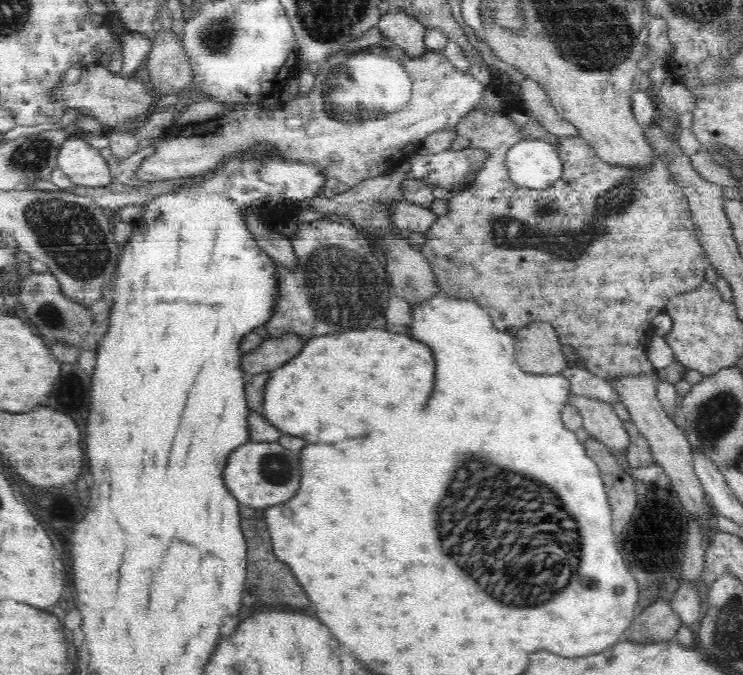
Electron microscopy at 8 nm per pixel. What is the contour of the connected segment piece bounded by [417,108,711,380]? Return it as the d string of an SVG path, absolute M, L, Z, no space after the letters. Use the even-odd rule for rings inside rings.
M474 108L455 124L454 129L457 139L467 138L467 144L471 148L487 150L489 157L484 161L483 167L470 186L461 188L460 192L458 190L456 192L450 191L452 198L446 202L448 211L444 215L438 216L436 222L427 231L423 232L426 240L423 244L417 246L428 261L431 271L435 274L441 292L459 300L470 300L478 303L485 313L488 313L496 329L513 336L520 328L531 322L540 321L552 324L560 344L574 348L574 360L602 379L652 374L654 369L648 360L648 343L654 335L652 320L664 312L665 306L668 305L673 296L699 287L700 283L705 280L704 271L711 265L704 247L696 238L695 224L692 222L687 200L684 198L680 187L674 182L670 169L668 169L668 159L666 157L662 159L662 157L654 154L651 165L645 169L611 165L605 163L583 138L579 136L561 137L556 144L563 164L560 180L552 184L550 188L534 190L516 187L508 174L508 167L505 163L508 149L525 138L520 133L520 127L507 118L506 114L494 110L483 112ZM506 220L508 220L508 224L518 222L518 224L524 224L524 226L506 226L508 228L506 230L502 226Z

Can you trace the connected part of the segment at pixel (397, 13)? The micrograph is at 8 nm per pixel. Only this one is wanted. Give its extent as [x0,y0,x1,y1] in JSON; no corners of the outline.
[376,10,427,56]

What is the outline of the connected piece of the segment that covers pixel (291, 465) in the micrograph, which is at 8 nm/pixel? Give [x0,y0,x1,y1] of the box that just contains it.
[223,440,300,511]

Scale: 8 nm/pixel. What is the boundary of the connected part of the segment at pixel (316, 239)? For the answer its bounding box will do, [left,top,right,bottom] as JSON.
[264,218,391,338]

